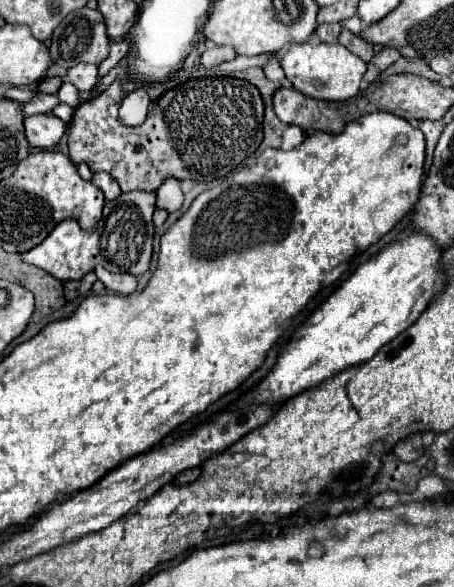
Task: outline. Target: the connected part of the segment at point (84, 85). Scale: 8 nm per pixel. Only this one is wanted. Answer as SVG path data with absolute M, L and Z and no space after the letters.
M91 63L75 65L73 69L67 71L67 81L71 81L79 91L91 91L99 81L97 65L91 65Z

